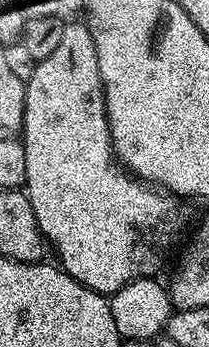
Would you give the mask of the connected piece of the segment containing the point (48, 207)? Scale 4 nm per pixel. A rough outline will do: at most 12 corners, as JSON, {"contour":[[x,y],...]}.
{"contour":[[70,27],[25,89],[24,191],[65,273],[158,275],[184,199],[109,138],[97,42]]}

